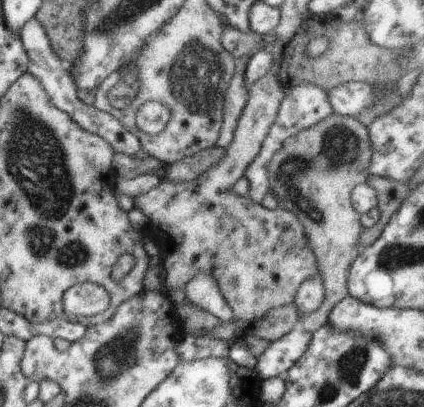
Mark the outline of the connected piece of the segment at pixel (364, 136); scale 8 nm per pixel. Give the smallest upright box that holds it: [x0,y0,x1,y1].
[267,115,371,333]

